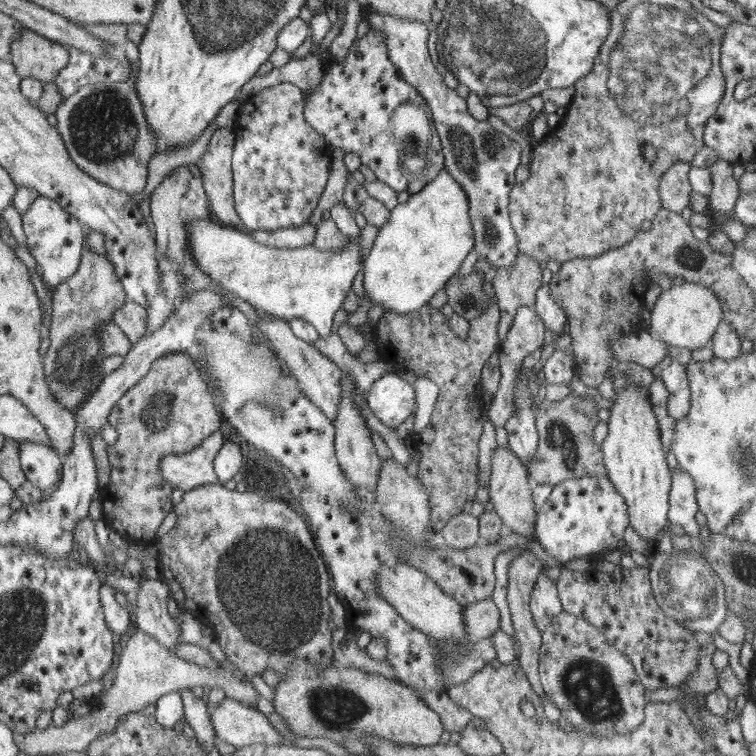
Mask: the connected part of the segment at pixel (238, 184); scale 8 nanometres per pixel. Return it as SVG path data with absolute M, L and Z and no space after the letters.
M292 83L263 89L241 105L237 120L243 131L239 131L235 136L231 170L235 209L241 220L241 228L247 232L299 227L318 206L318 200L328 182L333 152L328 152L328 146L324 146L323 135L307 122L305 110L306 96Z

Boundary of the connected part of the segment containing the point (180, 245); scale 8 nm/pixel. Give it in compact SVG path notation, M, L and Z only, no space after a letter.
M196 163L190 165L190 172L192 172L192 180L190 180L190 190L196 192L196 198L192 200L190 208L178 208L182 206L182 202L186 202L188 196L188 188L186 188L186 180L176 180L180 178L180 174L170 171L162 183L160 183L151 194L151 216L155 224L155 241L159 247L159 260L161 262L161 269L163 270L163 289L161 289L160 296L156 297L152 305L148 307L148 328L147 334L154 333L162 328L164 322L169 319L169 316L174 313L174 302L176 291L180 293L184 290L188 292L196 292L198 290L213 290L216 294L221 294L227 302L232 303L232 307L248 315L249 319L258 320L262 318L261 312L252 308L249 302L240 298L236 293L232 294L228 289L221 287L219 284L213 283L213 280L199 267L195 258L191 253L191 246L188 240L188 226L186 222L194 218L211 218L210 202L206 190L203 188L203 178L200 176L200 169Z

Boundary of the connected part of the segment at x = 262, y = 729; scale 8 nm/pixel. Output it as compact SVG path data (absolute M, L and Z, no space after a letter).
M224 697L219 705L210 705L208 712L217 737L236 749L258 744L282 744L282 739L286 739L270 725L264 713L237 700Z

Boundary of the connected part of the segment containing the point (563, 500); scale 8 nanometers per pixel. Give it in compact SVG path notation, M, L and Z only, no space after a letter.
M607 475L568 479L553 486L546 505L538 512L535 536L552 558L567 565L568 562L576 559L591 558L598 552L617 549L618 543L623 540L624 530L630 526L626 511L628 511L628 506L626 506L624 497L617 492Z

